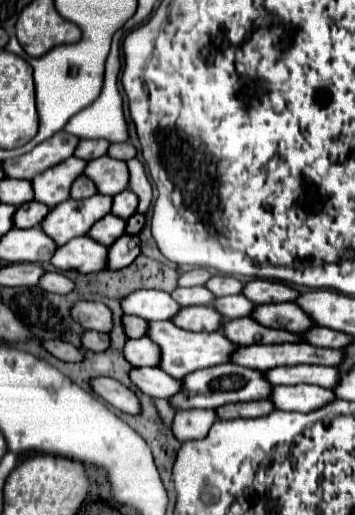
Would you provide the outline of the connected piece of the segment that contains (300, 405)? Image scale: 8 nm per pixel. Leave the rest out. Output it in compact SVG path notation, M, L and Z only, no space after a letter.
M297 384L297 386L273 386L269 400L277 410L295 410L295 412L309 412L317 410L325 402L331 402L335 394L321 386Z

